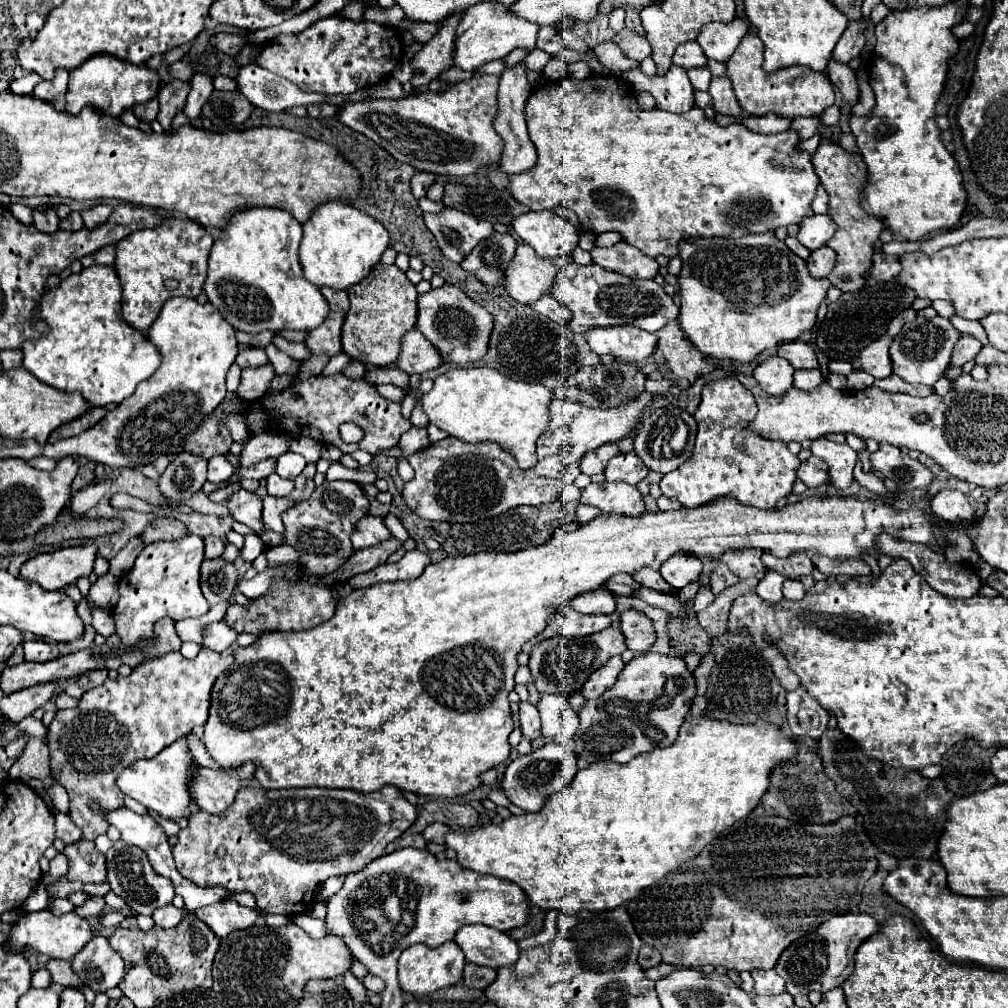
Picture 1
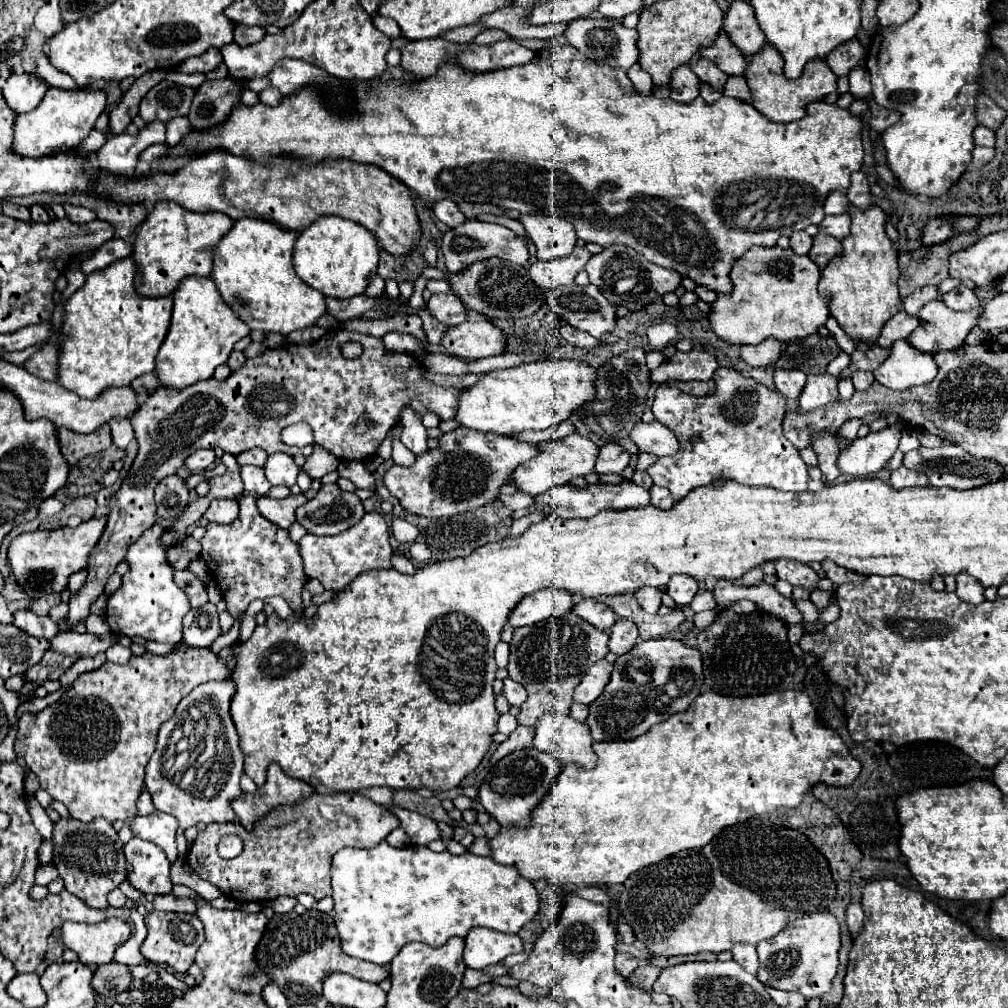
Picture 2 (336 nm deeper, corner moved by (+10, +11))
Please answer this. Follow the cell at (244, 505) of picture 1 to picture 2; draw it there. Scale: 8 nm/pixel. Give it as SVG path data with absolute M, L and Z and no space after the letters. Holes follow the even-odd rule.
M248 494L240 500L240 514L232 524L208 524L200 544L200 560L208 564L232 618L238 618L252 600L270 596L282 596L294 614L302 616L302 590L308 576L304 574L298 546L290 540L288 530L278 528L258 512L254 496Z

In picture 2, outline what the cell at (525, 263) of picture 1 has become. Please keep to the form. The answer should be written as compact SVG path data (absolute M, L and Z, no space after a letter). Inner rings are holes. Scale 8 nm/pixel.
M574 248L572 254L564 256L564 258L556 258L556 260L548 260L548 262L534 262L528 270L530 278L542 288L542 290L554 290L558 286L566 286L572 284L576 274L584 270L588 258L592 254L586 248Z

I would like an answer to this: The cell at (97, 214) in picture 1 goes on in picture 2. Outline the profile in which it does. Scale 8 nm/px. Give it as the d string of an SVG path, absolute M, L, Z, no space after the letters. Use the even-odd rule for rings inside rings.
M64 204L64 210L66 210L66 218L76 222L76 224L84 224L84 222L92 222L96 220L96 214L88 208L82 208L82 206L72 206L72 204Z

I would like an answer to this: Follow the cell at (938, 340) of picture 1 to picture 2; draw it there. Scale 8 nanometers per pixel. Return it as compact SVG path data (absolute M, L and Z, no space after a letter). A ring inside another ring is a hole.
M938 298L928 302L918 314L918 328L910 334L910 342L914 348L922 352L936 350L952 350L960 348L968 336L968 332L976 326L976 318L982 308L968 312L954 312L946 308L946 304Z

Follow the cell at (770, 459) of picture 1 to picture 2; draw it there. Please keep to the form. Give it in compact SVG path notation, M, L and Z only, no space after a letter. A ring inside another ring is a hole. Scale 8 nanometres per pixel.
M718 368L714 374L718 374L718 390L702 398L690 396L678 390L676 386L666 386L666 384L658 386L652 404L654 418L676 434L680 450L674 456L658 458L658 462L648 468L648 474L652 476L654 484L668 488L674 502L682 500L690 490L698 486L708 486L716 480L734 480L746 486L772 486L778 490L806 492L810 482L808 466L800 458L798 448L792 446L792 442L788 442L782 428L782 420L786 414L786 398L776 390L758 384L756 380L742 376L734 368Z

